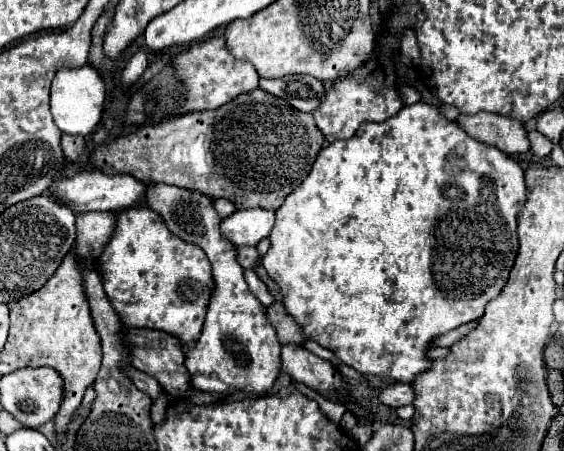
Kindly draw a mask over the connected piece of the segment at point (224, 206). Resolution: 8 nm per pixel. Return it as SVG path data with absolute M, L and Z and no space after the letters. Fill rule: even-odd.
M215 199L215 209L217 209L221 219L229 217L231 213L235 213L235 205L229 199Z

